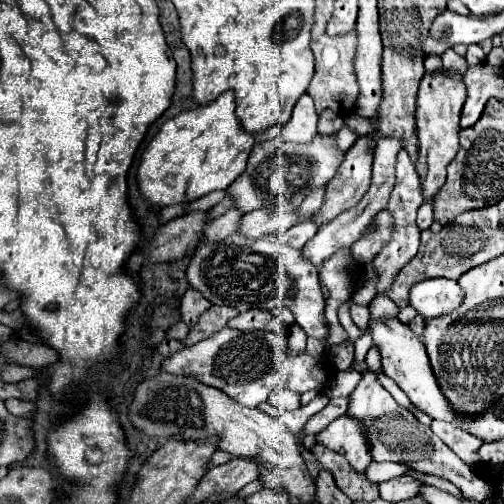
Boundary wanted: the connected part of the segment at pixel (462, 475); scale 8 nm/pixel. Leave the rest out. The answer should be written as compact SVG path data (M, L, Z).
M367 369L363 373L363 379L359 381L357 389L351 393L351 403L349 403L347 413L361 419L367 425L373 461L405 463L419 473L429 473L429 475L449 479L451 483L455 483L461 489L465 499L485 501L485 499L493 497L493 485L487 479L473 473L447 445L441 443L441 439L437 435L433 435L433 431L429 427L425 427L405 407L397 405L397 401L379 383L379 373L371 371L371 369Z

